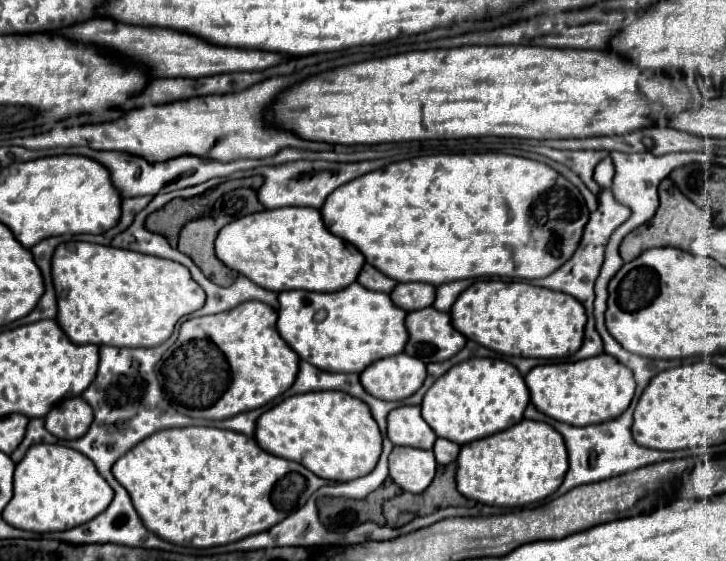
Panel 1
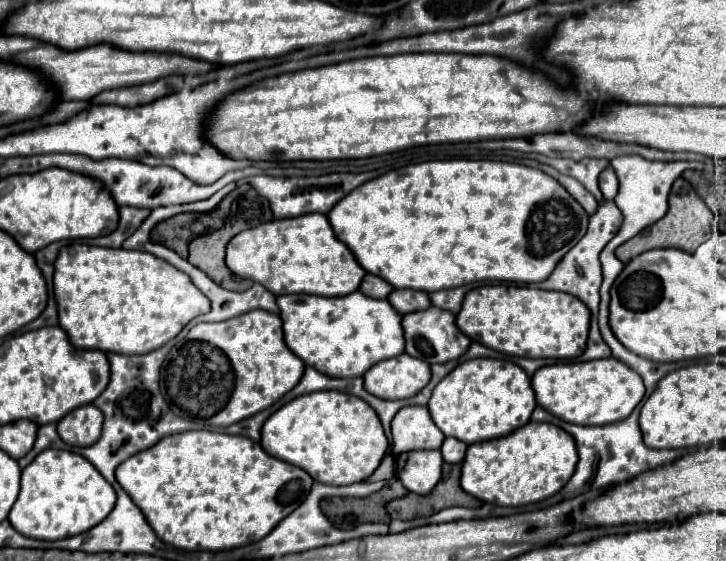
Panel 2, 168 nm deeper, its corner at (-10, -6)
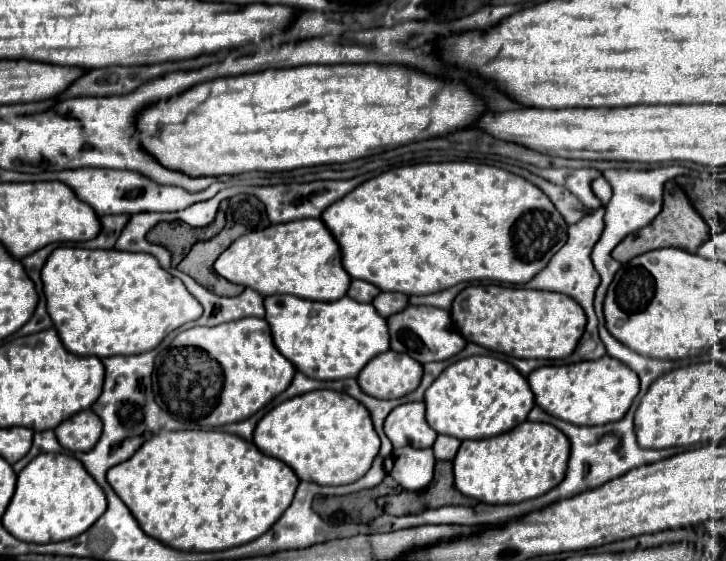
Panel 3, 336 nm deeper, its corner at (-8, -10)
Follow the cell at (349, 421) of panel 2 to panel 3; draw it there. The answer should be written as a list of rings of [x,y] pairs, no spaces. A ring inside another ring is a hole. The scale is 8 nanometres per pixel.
[[[313,390],[275,406],[259,420],[253,434],[253,442],[267,456],[283,460],[289,468],[293,468],[299,480],[309,480],[325,486],[349,484],[361,478],[371,468],[375,456],[379,454],[379,436],[373,428],[367,408],[361,402],[349,398],[345,392],[335,390]]]

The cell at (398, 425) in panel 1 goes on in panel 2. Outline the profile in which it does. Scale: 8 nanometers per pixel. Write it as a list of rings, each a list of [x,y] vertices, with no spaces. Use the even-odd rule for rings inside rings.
[[[427,406],[401,408],[391,422],[391,432],[395,454],[411,450],[437,450],[445,440],[443,432],[431,420]]]

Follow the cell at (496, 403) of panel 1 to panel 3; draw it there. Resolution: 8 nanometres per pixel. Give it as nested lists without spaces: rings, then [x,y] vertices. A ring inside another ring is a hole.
[[[469,356],[445,368],[425,392],[427,422],[437,434],[449,434],[459,440],[489,438],[503,434],[527,420],[533,408],[533,392],[527,378],[509,362],[495,356]]]

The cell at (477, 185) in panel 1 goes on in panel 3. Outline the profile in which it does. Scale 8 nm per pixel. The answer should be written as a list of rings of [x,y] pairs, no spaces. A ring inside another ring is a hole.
[[[425,162],[425,164],[411,164],[411,166],[399,166],[393,170],[387,170],[361,186],[357,186],[353,192],[337,200],[337,204],[331,204],[321,220],[331,230],[335,240],[341,246],[343,254],[343,266],[349,272],[351,278],[365,280],[369,284],[375,284],[383,292],[401,292],[401,294],[433,294],[441,292],[445,288],[451,288],[459,282],[475,282],[475,280],[497,280],[497,282],[509,282],[509,284],[527,284],[545,264],[551,260],[551,256],[565,244],[567,240],[567,224],[561,218],[561,214],[555,210],[553,202],[531,182],[527,182],[521,176],[515,176],[507,170],[489,166],[489,164],[475,164],[475,162]]]

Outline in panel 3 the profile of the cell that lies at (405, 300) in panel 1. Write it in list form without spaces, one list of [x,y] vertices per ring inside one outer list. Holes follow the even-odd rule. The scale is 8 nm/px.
[[[381,292],[371,304],[373,304],[373,308],[383,318],[389,318],[391,314],[401,312],[401,308],[405,308],[409,302],[407,302],[407,296],[405,294],[399,294],[399,292]]]

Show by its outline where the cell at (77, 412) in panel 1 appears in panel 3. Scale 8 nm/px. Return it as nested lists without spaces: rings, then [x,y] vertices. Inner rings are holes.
[[[83,410],[57,426],[55,434],[63,448],[71,452],[87,452],[97,444],[101,428],[101,418],[97,418],[93,410]]]

